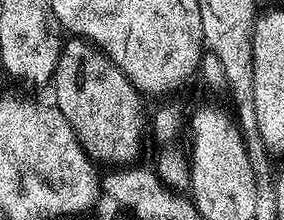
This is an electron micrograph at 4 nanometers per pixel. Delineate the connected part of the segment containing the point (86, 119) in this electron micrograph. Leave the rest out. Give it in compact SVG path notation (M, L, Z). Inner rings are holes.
M68 39L59 53L54 84L54 107L59 109L65 122L73 126L73 134L77 134L81 146L92 160L103 165L110 160L123 160L130 154L131 124L139 124L143 120L144 97L104 52L85 40Z

